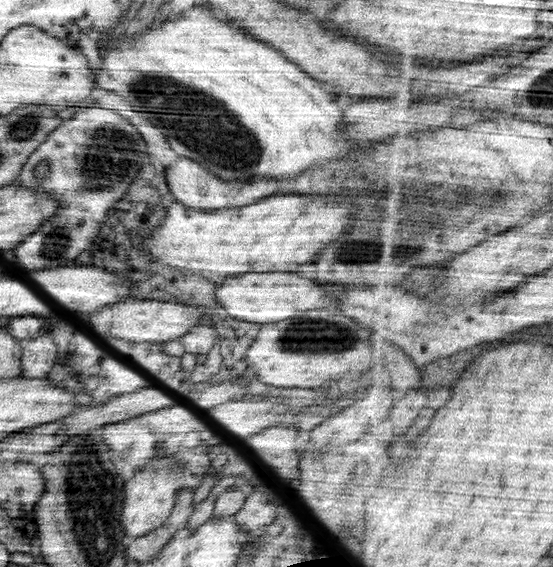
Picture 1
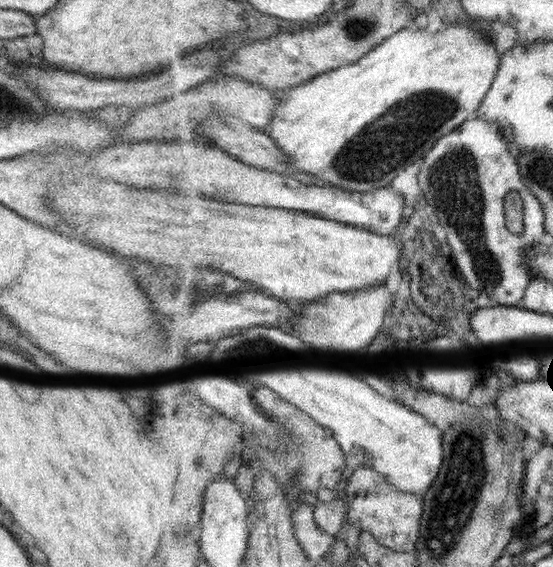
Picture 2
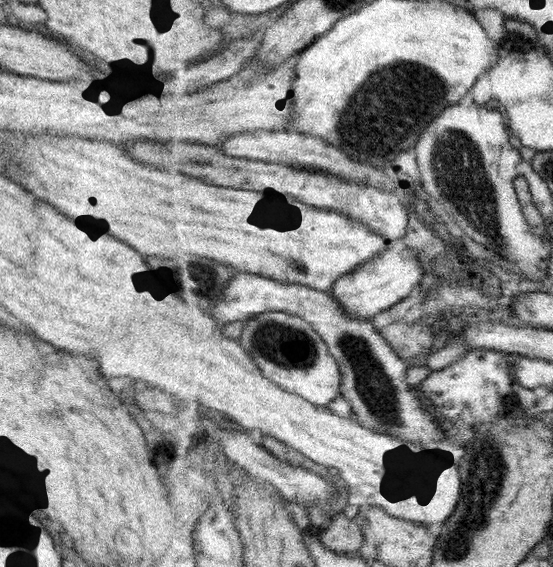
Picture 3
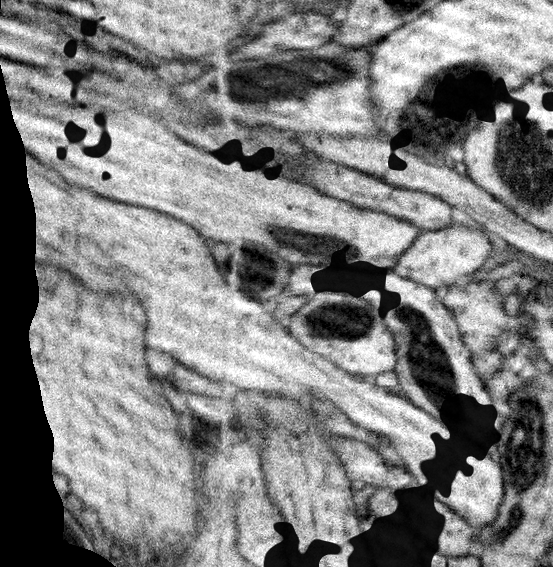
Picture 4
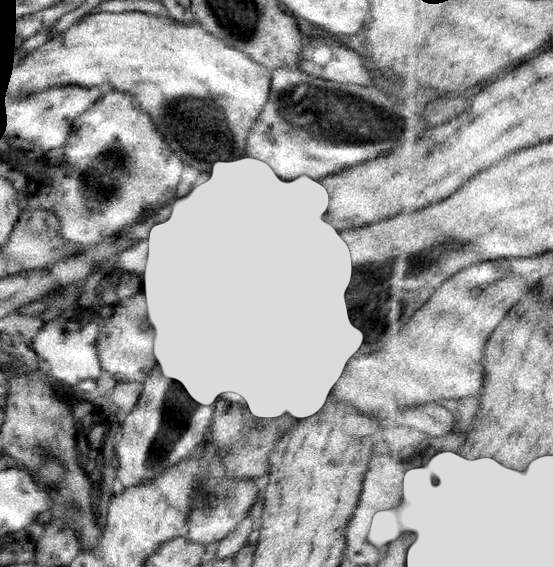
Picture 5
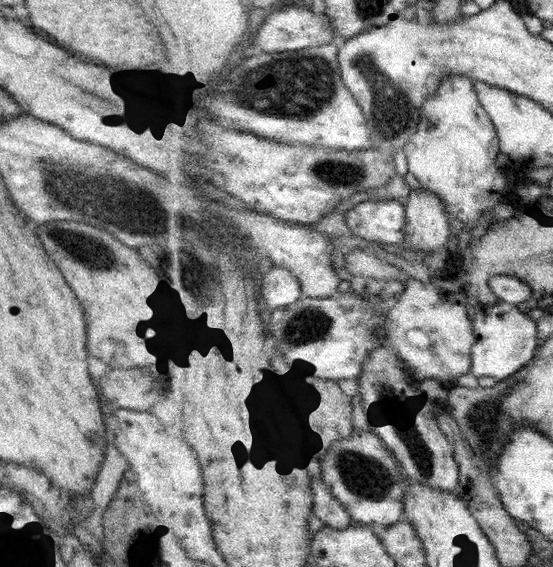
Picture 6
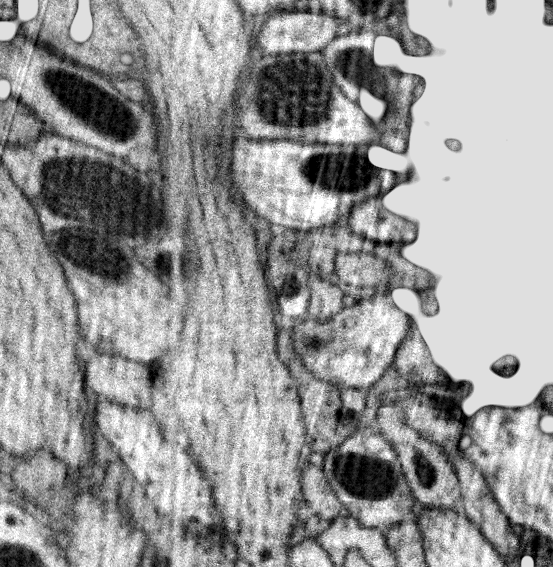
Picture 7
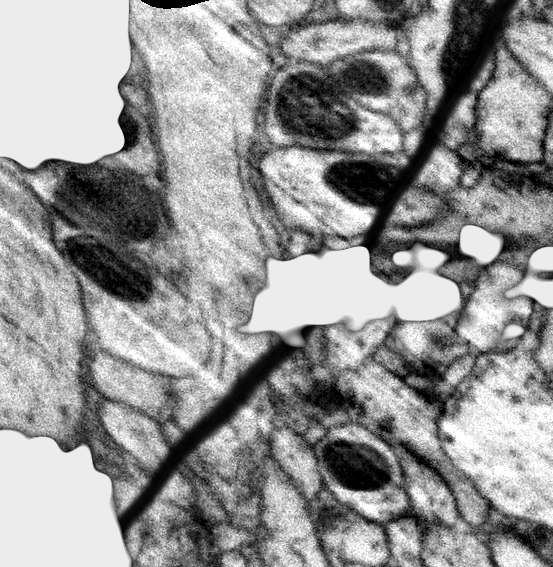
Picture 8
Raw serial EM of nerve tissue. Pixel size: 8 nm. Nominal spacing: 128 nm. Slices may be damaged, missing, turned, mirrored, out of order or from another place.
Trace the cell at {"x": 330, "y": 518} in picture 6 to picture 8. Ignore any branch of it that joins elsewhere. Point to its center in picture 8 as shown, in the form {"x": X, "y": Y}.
{"x": 299, "y": 461}

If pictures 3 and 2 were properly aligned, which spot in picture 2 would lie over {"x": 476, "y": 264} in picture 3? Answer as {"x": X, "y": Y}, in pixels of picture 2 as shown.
{"x": 459, "y": 279}

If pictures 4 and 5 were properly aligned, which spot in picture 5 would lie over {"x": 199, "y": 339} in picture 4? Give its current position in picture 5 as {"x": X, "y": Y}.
{"x": 423, "y": 385}

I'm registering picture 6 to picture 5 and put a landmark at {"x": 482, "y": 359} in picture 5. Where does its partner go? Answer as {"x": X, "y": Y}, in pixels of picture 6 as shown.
{"x": 91, "y": 328}

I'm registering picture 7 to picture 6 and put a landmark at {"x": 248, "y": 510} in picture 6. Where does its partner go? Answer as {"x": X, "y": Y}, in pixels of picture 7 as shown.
{"x": 253, "y": 514}

